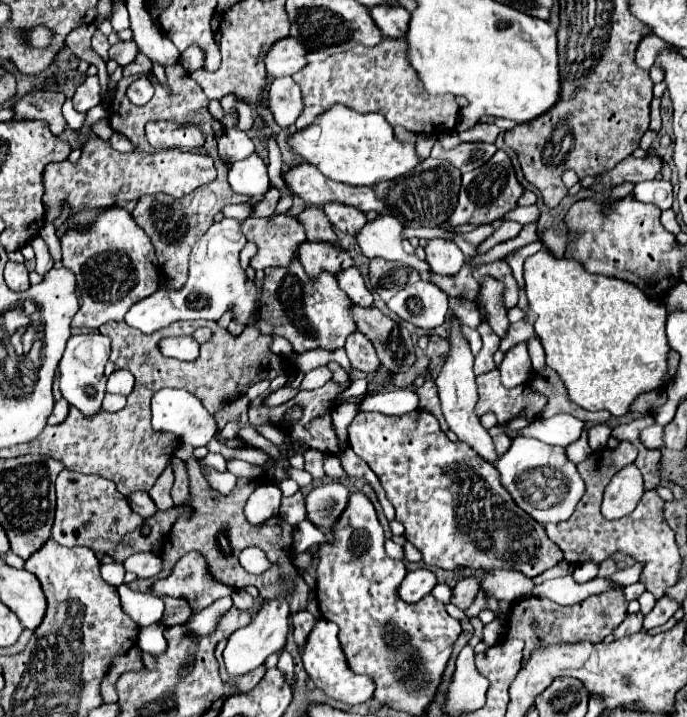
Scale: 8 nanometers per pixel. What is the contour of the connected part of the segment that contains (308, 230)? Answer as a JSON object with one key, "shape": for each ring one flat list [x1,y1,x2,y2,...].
{"shape":[[307,205,299,215,297,221,305,227,305,235,309,241,313,239,321,239,321,241,331,241,337,243,337,235,329,223,329,219,325,219,325,213,321,207,315,205]]}

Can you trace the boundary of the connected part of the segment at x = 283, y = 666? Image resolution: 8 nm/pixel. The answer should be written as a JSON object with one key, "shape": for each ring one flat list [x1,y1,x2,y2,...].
{"shape":[[281,651,281,655,279,655,279,663,277,663,277,669,283,673,285,681,293,687,293,685,295,685,295,671,293,671,293,659,291,659,291,655,289,655,287,651]]}

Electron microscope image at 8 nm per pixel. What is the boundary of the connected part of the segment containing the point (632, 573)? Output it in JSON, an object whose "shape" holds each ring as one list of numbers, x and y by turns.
{"shape":[[635,563,635,565,633,565,633,567,629,567,629,569,617,571,617,573,613,573,613,575,611,575,611,579,613,579,613,581,617,581,617,583,621,583,623,587,625,587,625,585,631,585,631,583,639,581,641,565,643,565,643,563]]}

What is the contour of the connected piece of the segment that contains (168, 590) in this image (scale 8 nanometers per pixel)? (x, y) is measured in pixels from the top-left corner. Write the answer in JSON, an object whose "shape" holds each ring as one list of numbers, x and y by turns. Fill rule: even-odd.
{"shape":[[187,553,175,563,169,577,157,579,151,585,151,593,183,597,189,601,191,609,197,611,201,607,207,607,207,603,213,603,219,597,231,595,233,589,225,587,223,583,217,583,215,579,209,579,207,563,205,559,201,559,201,555]]}

